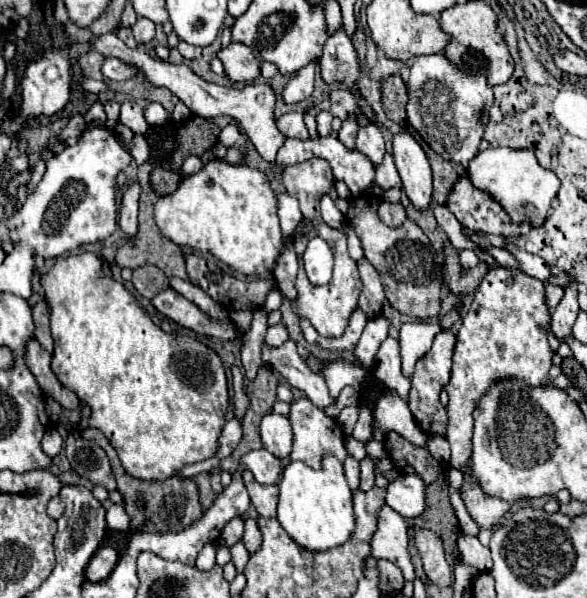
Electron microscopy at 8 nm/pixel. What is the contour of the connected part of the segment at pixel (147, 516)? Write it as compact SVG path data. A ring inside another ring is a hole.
M87 428L87 430L81 430L81 436L83 438L89 438L93 442L97 442L107 454L109 454L109 460L111 460L111 466L113 466L113 474L115 474L115 480L117 480L117 490L121 492L123 496L123 508L125 512L129 514L129 520L131 520L131 530L133 532L159 532L159 534L167 534L167 532L181 532L185 530L187 526L191 526L193 522L197 522L203 514L203 508L199 504L199 494L197 494L197 486L191 482L191 480L181 480L177 476L171 476L163 482L153 482L153 480L139 480L139 478L133 478L129 476L121 462L119 462L119 456L115 452L115 448L109 444L109 440L101 434L101 430L97 428ZM139 496L145 496L147 498L147 508L145 510L139 510L135 506L135 500Z

